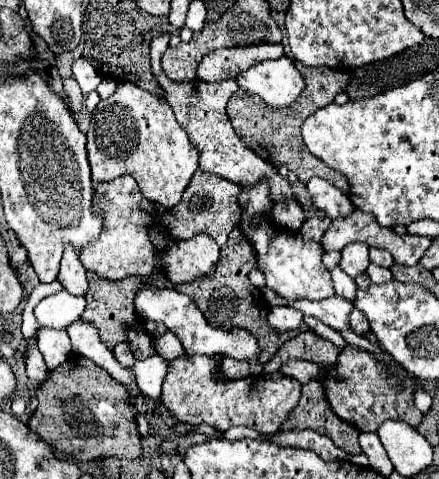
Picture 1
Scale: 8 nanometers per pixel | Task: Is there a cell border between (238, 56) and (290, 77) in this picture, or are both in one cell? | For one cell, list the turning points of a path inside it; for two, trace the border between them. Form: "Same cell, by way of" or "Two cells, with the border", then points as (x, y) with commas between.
Two cells, with the border (236, 79), (239, 73), (245, 72), (247, 69), (250, 69), (253, 65), (261, 63), (261, 61), (280, 59), (281, 57), (284, 57), (286, 54)

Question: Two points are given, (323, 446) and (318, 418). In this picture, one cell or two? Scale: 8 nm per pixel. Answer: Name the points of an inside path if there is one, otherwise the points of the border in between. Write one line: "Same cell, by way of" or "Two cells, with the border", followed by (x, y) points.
Two cells, with the border (280, 430), (310, 429), (317, 431), (317, 433), (329, 437), (339, 449), (350, 455)

